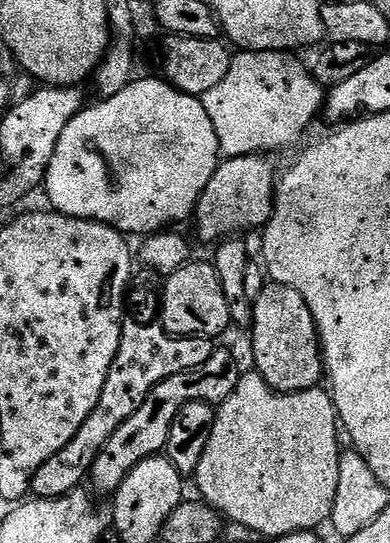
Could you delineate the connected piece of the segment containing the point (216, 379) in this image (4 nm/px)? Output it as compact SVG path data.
M217 348L207 360L207 364L199 364L199 368L191 368L187 372L167 376L167 380L154 386L143 400L143 404L139 404L139 408L135 408L135 412L131 412L131 416L127 416L127 420L123 420L123 424L115 428L111 440L107 440L99 456L95 456L95 464L89 469L88 477L88 481L93 482L92 489L98 495L99 493L106 496L116 494L123 480L131 472L131 468L135 468L143 460L158 457L164 451L171 424L184 406L189 402L220 404L227 401L231 392L235 392L242 373L242 367L237 367L236 356L229 350Z

